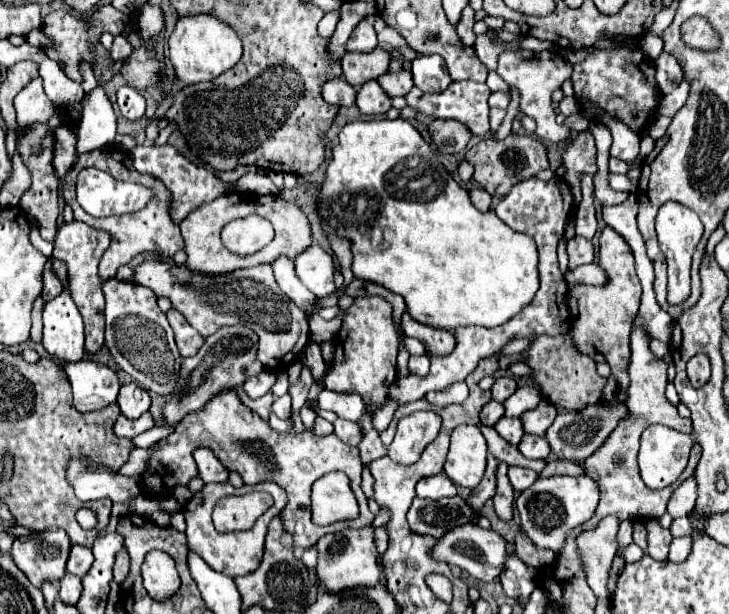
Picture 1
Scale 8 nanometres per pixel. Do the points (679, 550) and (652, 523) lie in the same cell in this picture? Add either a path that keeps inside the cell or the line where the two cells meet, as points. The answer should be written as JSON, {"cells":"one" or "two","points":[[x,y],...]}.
{"cells":"two","points":[[666,561],[670,550],[670,543],[674,538]]}

